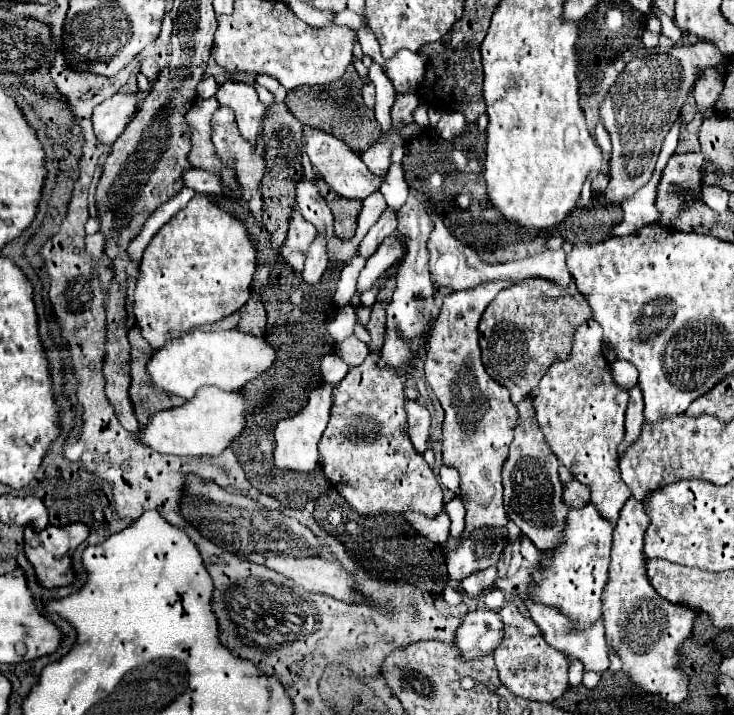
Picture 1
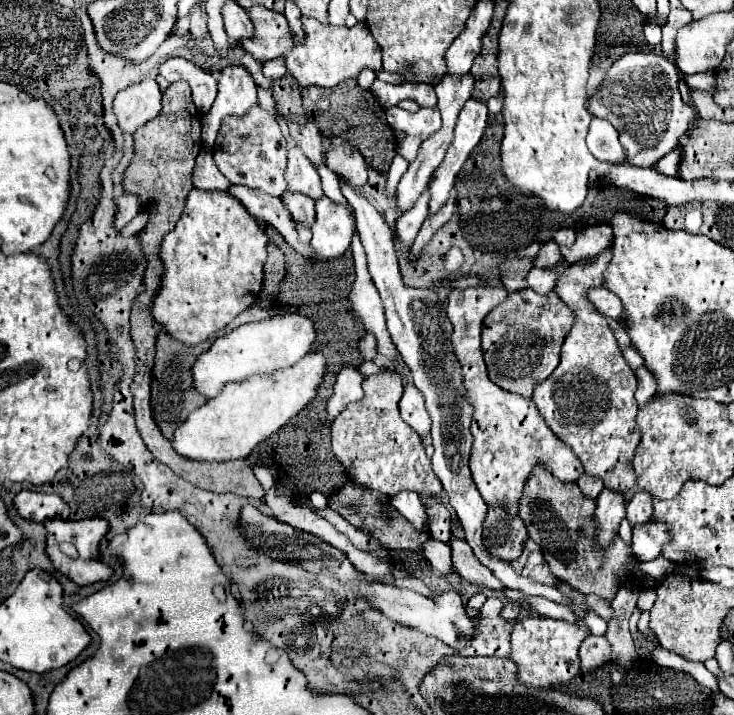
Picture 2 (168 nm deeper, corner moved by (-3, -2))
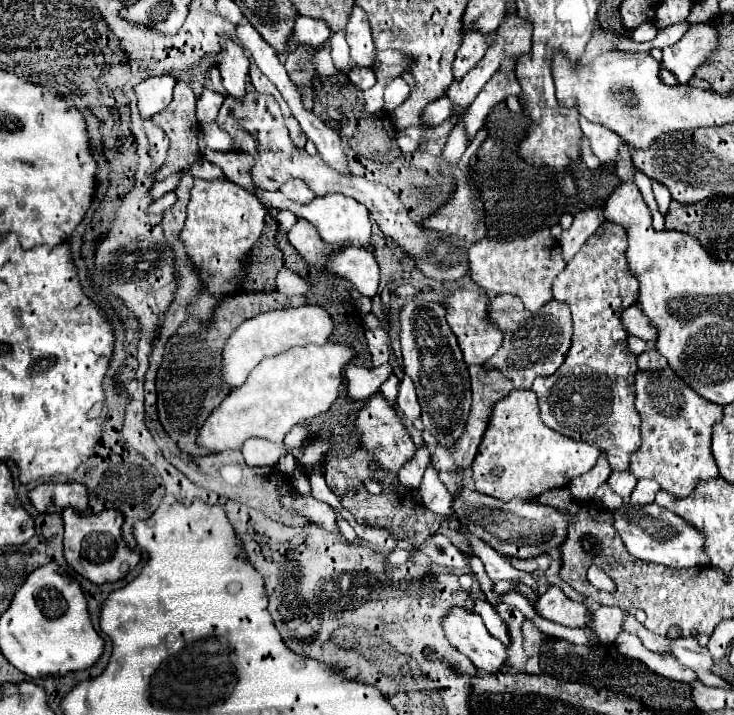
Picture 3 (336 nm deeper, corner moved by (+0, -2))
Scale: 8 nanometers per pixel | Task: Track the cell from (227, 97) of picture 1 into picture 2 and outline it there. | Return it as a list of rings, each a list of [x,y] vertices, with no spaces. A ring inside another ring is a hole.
[[[230,65],[222,69],[222,77],[218,81],[218,97],[212,109],[202,119],[202,141],[212,147],[218,125],[224,117],[246,115],[256,105],[256,85],[250,73],[240,65]]]

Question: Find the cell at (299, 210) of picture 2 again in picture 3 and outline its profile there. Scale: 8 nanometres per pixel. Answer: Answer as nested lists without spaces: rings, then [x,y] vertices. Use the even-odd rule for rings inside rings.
[[[289,179],[289,181],[285,181],[279,191],[281,191],[287,199],[293,199],[293,201],[297,201],[297,203],[307,203],[307,201],[311,201],[311,199],[315,197],[315,193],[313,193],[313,191],[307,187],[307,183],[303,183],[301,179]]]

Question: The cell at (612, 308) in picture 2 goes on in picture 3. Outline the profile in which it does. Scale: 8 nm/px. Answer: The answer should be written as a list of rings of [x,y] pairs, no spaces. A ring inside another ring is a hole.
[[[637,305],[623,311],[623,323],[627,325],[629,335],[641,337],[641,339],[645,339],[649,343],[657,341],[657,327],[653,325],[653,321],[643,311],[637,309]]]

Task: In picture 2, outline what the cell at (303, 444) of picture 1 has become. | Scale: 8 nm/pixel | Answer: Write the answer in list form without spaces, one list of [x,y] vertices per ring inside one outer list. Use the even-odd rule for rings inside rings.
[[[344,367],[338,375],[336,375],[336,383],[334,383],[334,393],[332,397],[326,401],[326,419],[322,425],[330,425],[340,413],[342,409],[352,403],[358,401],[362,397],[362,375],[354,369],[354,367]]]

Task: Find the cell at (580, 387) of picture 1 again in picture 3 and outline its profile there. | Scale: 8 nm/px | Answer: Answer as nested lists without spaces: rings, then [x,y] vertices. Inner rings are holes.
[[[605,221],[573,255],[567,267],[555,277],[553,295],[557,301],[567,303],[573,313],[573,345],[559,371],[549,377],[537,377],[531,387],[539,397],[543,423],[559,433],[579,433],[581,441],[599,445],[607,453],[613,471],[623,471],[629,467],[629,457],[635,449],[639,449],[641,441],[639,413],[633,403],[633,375],[637,371],[637,355],[627,349],[627,329],[621,321],[621,311],[637,303],[639,281],[631,275],[625,251],[625,227]]]

